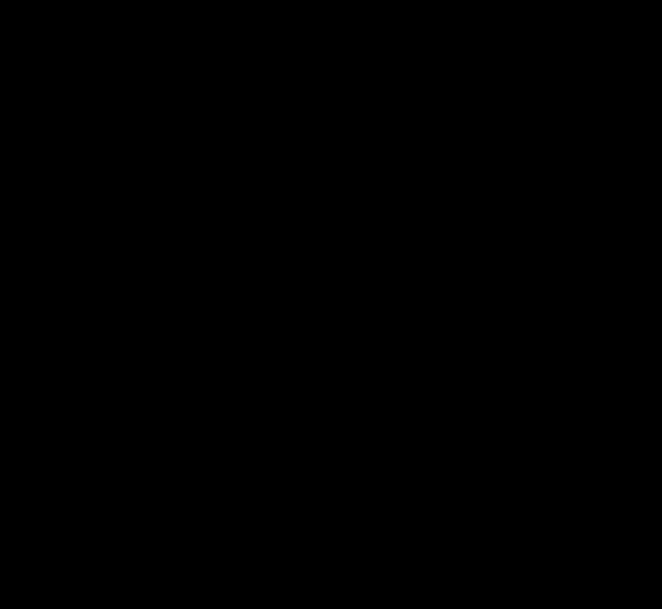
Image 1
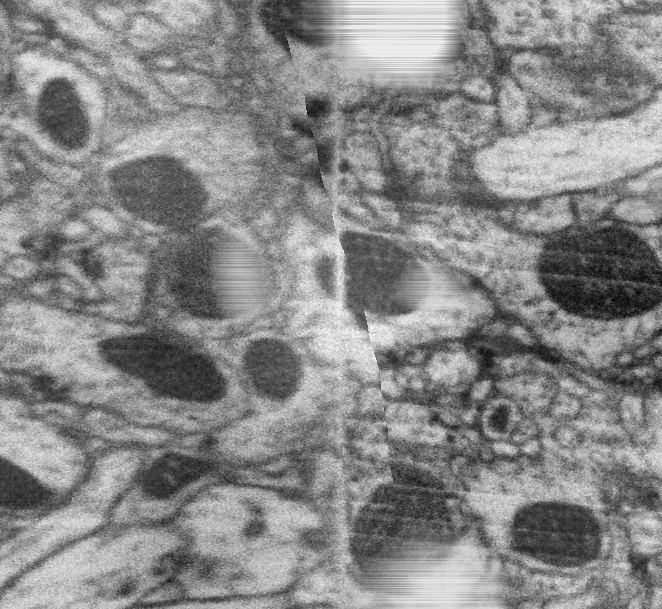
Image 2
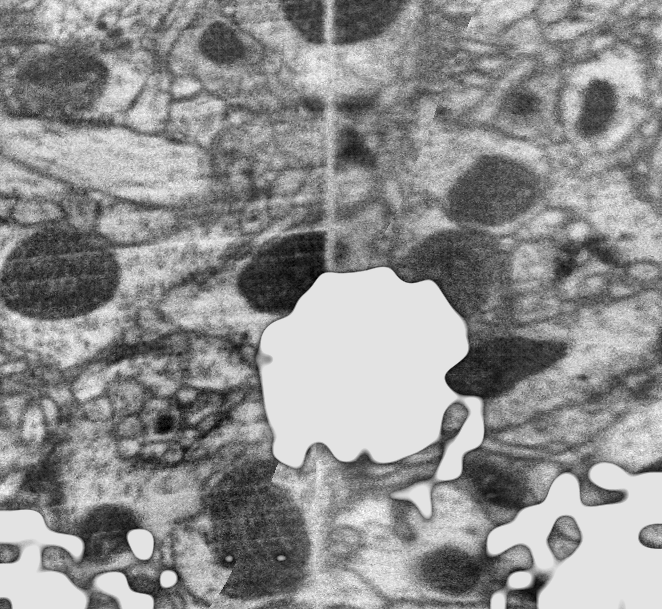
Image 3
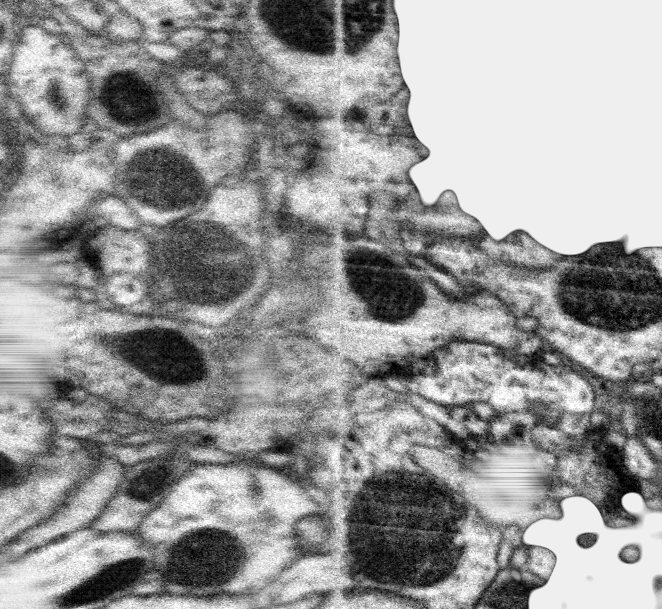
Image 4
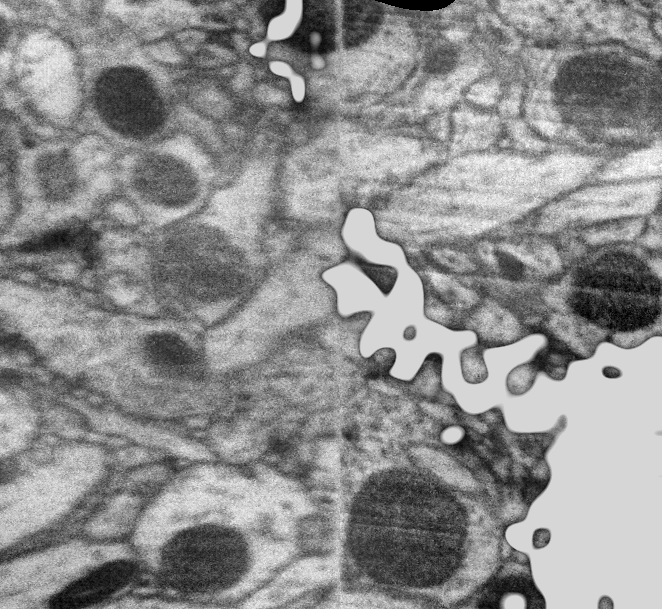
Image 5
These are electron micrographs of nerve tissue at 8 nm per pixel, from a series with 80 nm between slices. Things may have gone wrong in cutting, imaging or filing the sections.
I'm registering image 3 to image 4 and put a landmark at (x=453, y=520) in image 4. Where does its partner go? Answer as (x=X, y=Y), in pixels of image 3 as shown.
(x=214, y=508)

